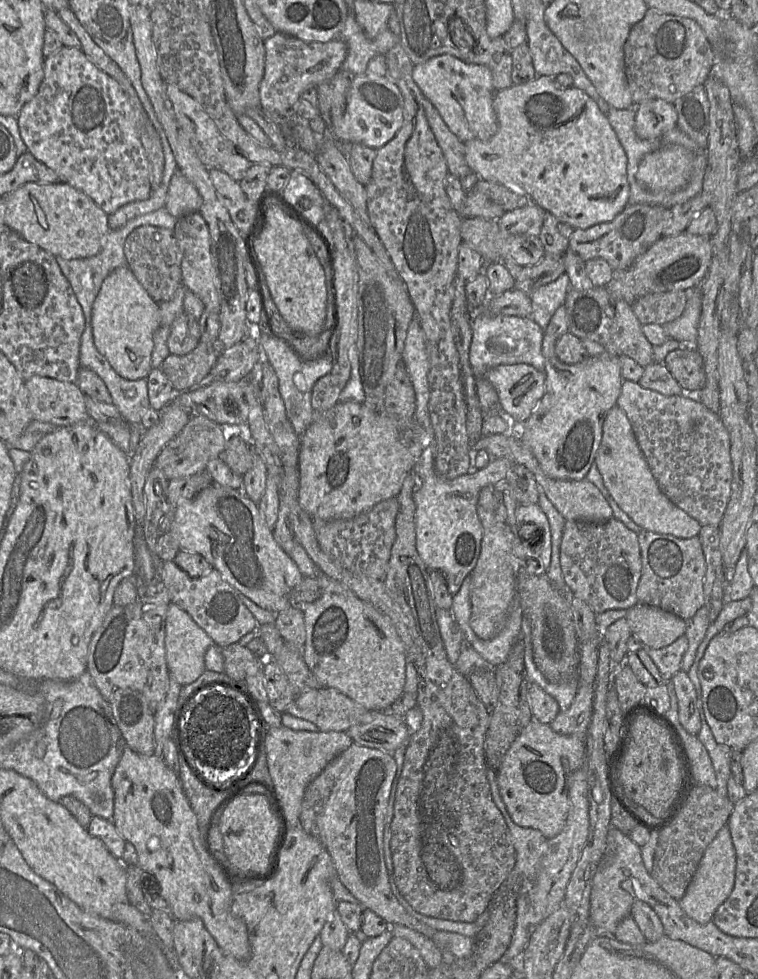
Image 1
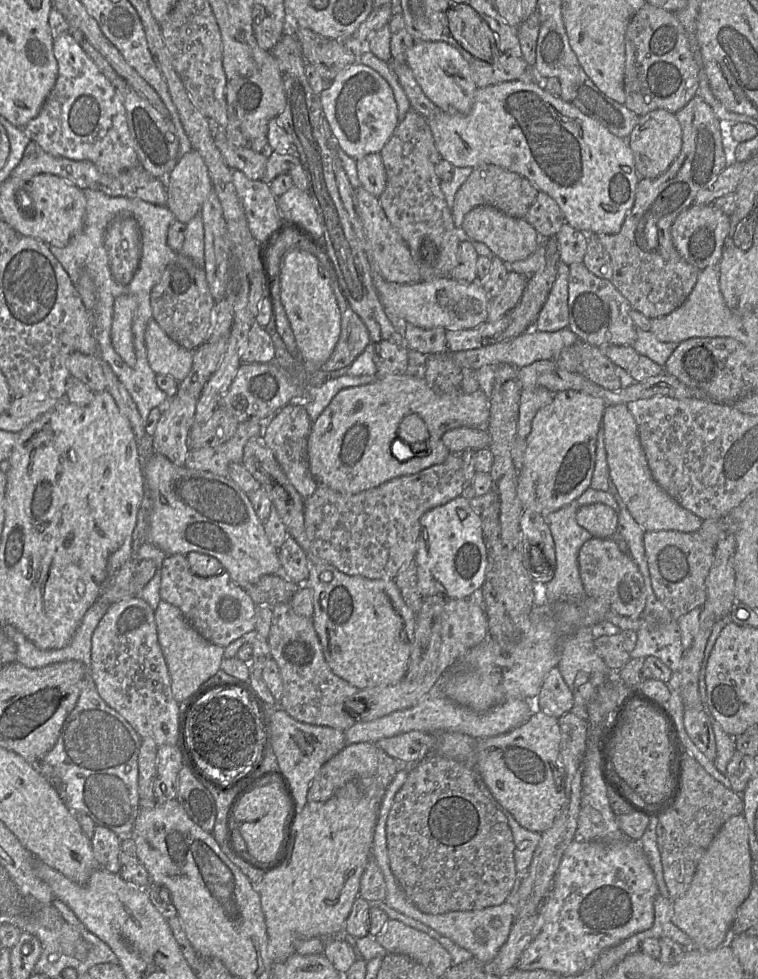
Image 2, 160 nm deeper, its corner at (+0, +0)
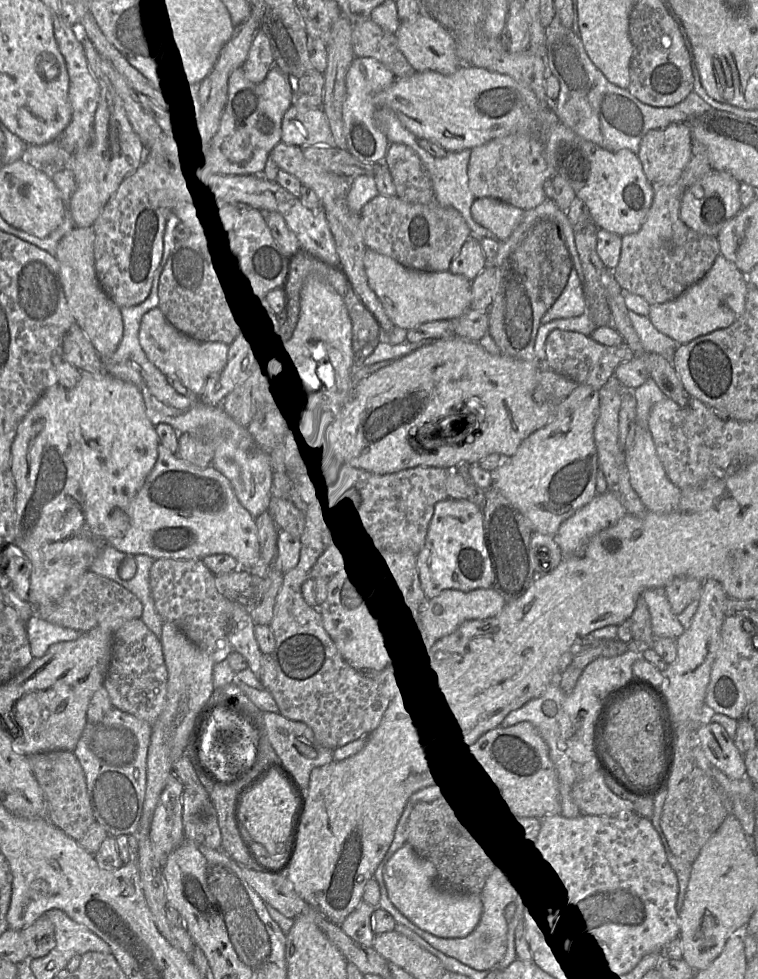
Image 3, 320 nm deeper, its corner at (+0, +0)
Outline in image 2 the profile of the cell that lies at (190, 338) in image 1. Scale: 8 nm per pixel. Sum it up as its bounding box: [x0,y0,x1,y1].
[151,252,216,350]

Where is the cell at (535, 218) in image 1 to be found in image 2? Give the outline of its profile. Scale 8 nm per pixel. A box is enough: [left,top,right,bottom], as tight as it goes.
[524,192,565,239]

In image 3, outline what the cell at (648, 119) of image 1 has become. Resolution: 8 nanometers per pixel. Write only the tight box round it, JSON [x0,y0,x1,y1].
[637,123,692,184]

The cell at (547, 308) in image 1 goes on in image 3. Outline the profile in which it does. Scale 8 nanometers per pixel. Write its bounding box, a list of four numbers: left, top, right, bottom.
[541,268,586,325]

